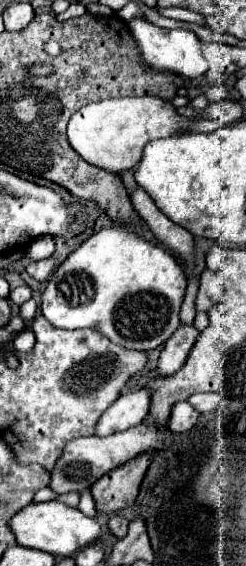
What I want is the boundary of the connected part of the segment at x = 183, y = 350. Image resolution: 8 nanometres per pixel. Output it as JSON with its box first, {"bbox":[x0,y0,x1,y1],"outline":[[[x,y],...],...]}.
{"bbox":[159,325,199,377],"outline":[[[179,325],[179,329],[173,333],[173,337],[165,343],[161,357],[159,357],[159,375],[167,377],[177,373],[181,369],[191,353],[191,347],[195,345],[199,331],[193,325]]]}

